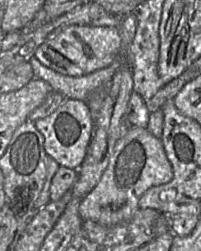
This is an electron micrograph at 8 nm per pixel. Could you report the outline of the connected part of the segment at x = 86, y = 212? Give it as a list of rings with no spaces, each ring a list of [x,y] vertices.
[[[147,127],[130,129],[112,151],[108,165],[97,185],[82,197],[79,214],[82,220],[103,225],[117,225],[130,220],[139,208],[140,197],[151,187],[170,182],[172,165],[161,139]]]

